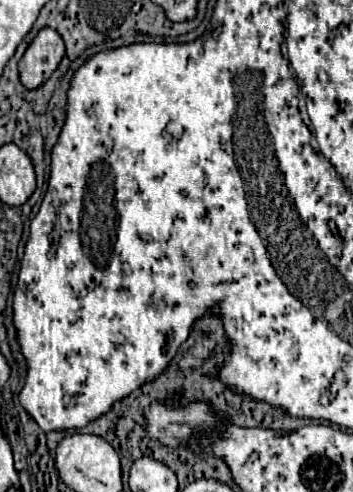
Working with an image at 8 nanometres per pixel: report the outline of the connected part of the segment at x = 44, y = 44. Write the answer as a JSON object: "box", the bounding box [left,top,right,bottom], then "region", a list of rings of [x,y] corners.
{"box":[19,28,65,90],"region":[[[43,28],[19,62],[21,84],[29,90],[43,86],[65,56],[63,38],[53,28]]]}

